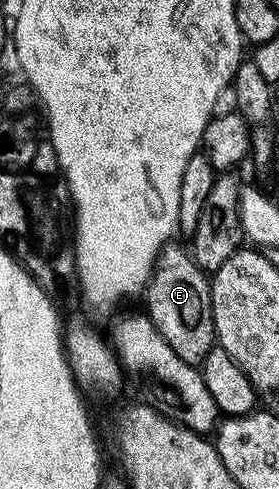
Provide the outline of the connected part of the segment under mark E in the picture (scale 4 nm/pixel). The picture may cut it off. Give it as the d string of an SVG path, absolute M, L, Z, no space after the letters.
M177 242L165 243L157 254L153 275L143 292L143 311L155 329L159 329L163 341L167 341L167 345L171 345L171 349L175 349L183 361L200 365L217 341L209 288L211 279L193 262L190 248Z

